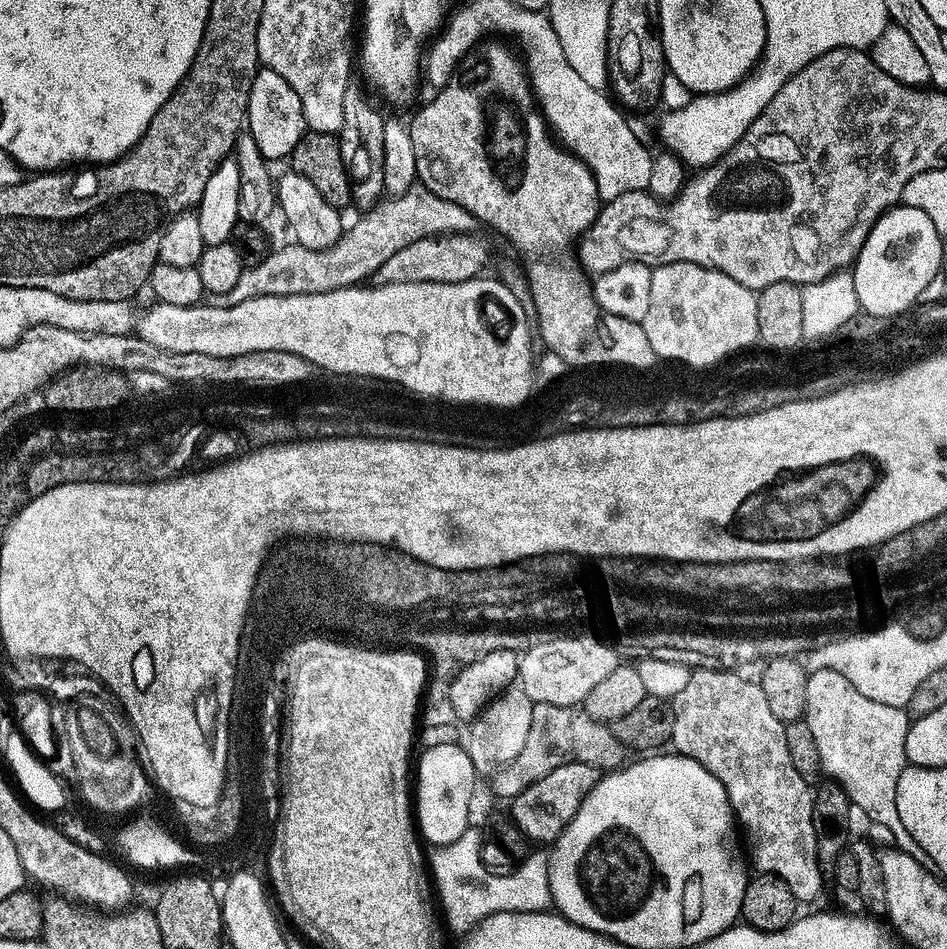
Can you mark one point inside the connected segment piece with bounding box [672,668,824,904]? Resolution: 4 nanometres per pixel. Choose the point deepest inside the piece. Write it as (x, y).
(722, 721)

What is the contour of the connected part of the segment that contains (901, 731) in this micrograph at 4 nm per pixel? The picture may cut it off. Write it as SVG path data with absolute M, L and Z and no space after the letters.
M813 671L808 681L806 728L818 742L818 754L824 763L823 771L843 788L860 808L880 828L892 835L899 851L918 861L925 859L922 846L914 842L910 830L902 826L898 815L898 782L909 767L906 738L910 716L905 709L894 709L872 702L851 685L840 673Z

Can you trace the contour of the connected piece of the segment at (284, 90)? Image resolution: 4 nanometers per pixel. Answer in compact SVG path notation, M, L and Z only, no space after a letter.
M261 67L254 78L254 90L250 94L246 128L268 162L287 161L298 146L298 142L302 142L302 138L310 130L302 106L302 98L298 98L294 86L290 86L290 82L282 78L282 74L274 74L274 70Z

